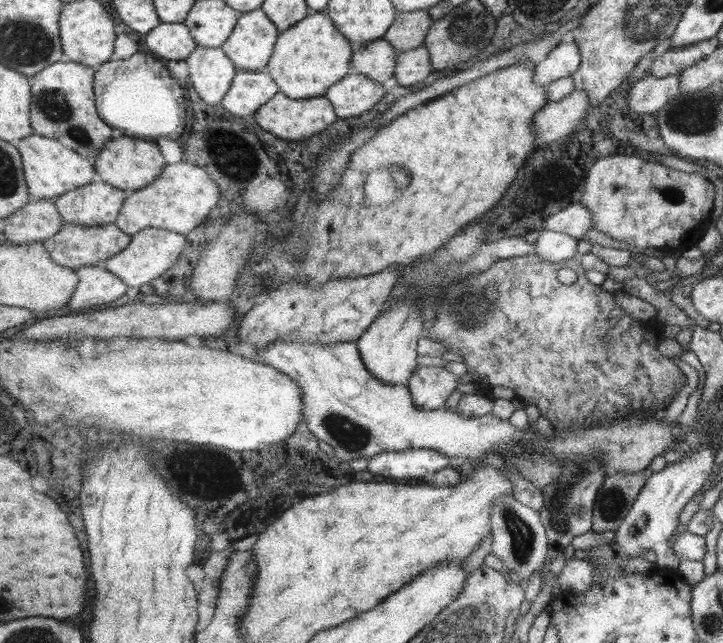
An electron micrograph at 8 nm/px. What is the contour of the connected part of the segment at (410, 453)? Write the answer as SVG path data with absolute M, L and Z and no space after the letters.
M408 449L388 451L370 460L372 474L383 474L390 478L422 478L430 476L452 466L452 457L434 449Z

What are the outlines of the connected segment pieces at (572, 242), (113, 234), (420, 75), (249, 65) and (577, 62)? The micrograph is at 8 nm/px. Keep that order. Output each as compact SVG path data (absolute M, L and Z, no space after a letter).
M546 229L540 236L540 252L547 262L560 263L577 259L577 245L578 240L562 232Z
M67 222L57 237L45 241L45 246L56 262L73 269L103 265L105 261L121 254L133 242L133 235L121 230L116 223L113 225L84 226Z
M422 45L420 48L399 53L396 77L399 84L405 87L414 86L429 78L435 69L429 47Z
M266 11L245 12L223 49L237 63L238 70L267 71L281 33Z
M576 41L560 43L550 56L537 65L538 85L549 86L559 78L566 78L581 68L581 47Z

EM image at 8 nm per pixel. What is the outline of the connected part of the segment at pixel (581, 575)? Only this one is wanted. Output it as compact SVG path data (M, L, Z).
M571 557L565 562L565 568L558 578L562 590L586 592L594 586L594 562L590 559Z

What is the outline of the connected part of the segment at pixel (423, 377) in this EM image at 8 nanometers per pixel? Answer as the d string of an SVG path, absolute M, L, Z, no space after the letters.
M442 366L420 367L408 386L414 402L424 410L444 409L454 392L465 388L460 376Z

